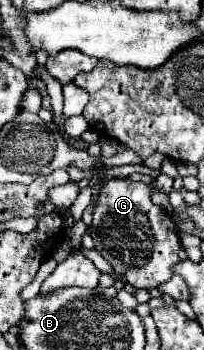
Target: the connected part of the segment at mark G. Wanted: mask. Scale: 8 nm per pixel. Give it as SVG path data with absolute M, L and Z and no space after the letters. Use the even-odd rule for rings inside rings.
M111 179L101 187L93 213L91 237L95 251L99 251L115 273L123 275L135 289L149 291L159 287L173 275L171 265L179 261L179 229L163 209L153 205L151 187L143 181Z

